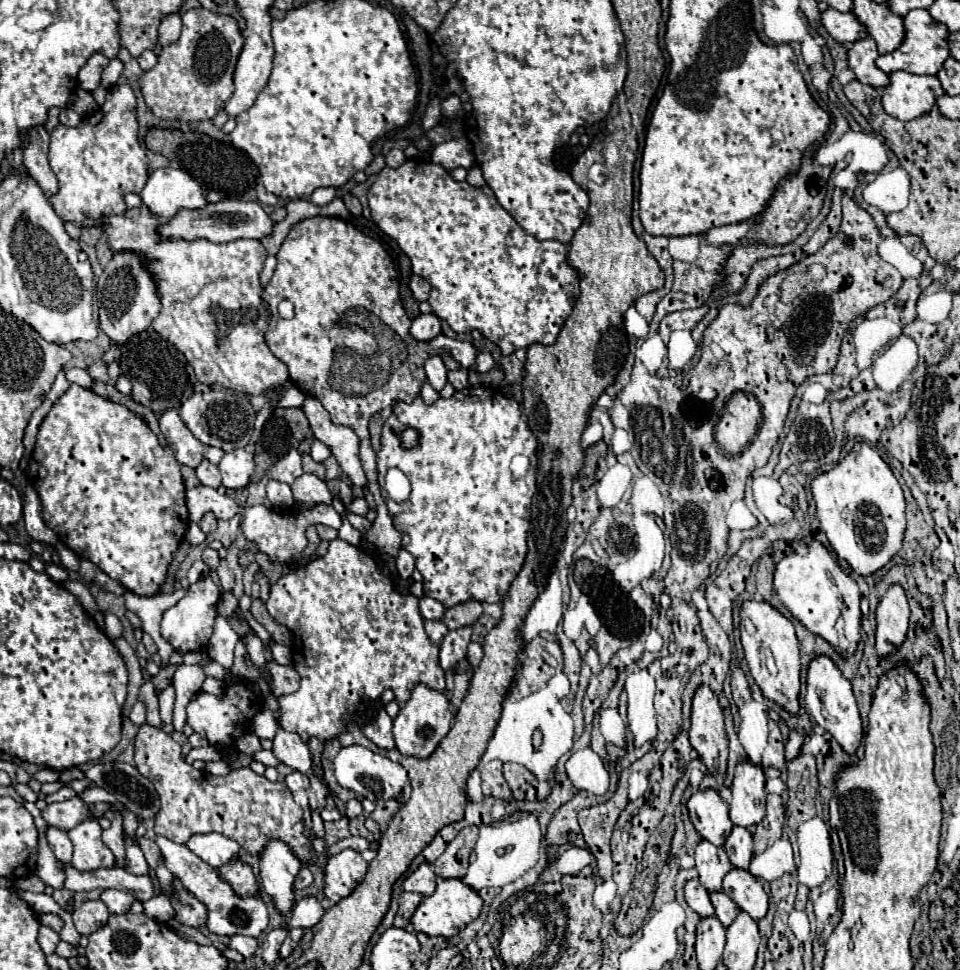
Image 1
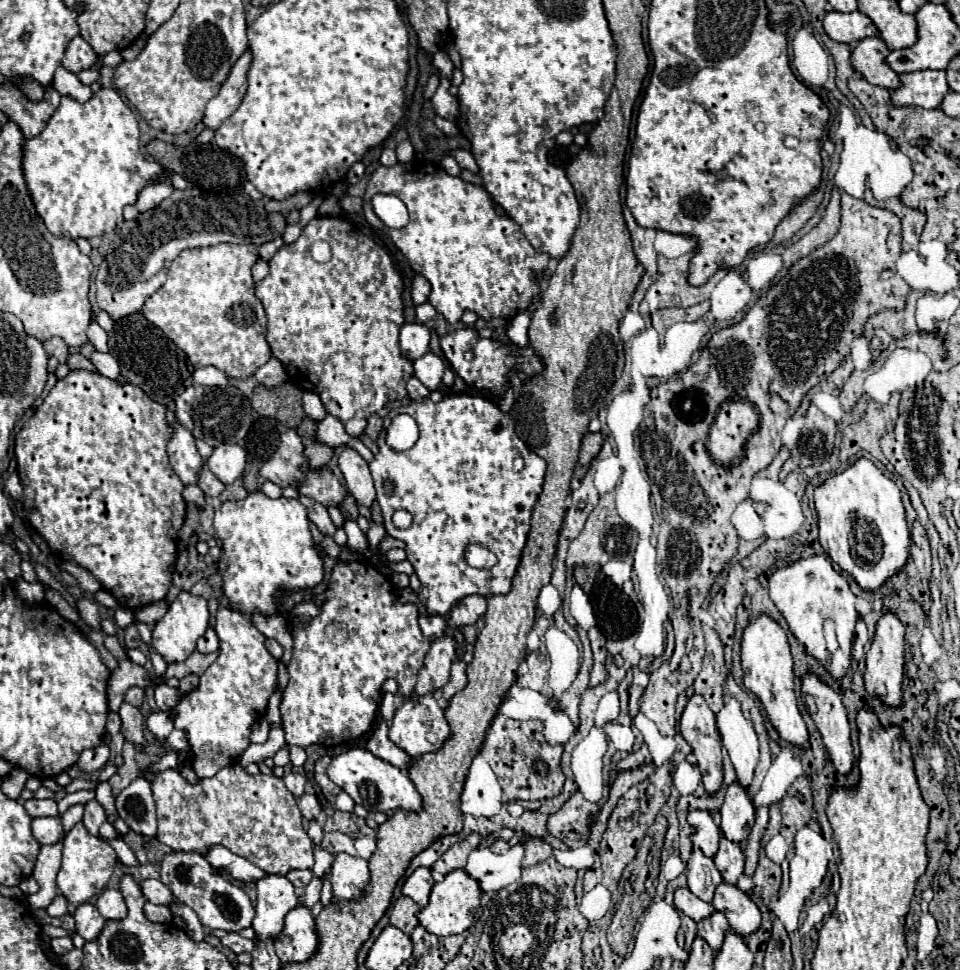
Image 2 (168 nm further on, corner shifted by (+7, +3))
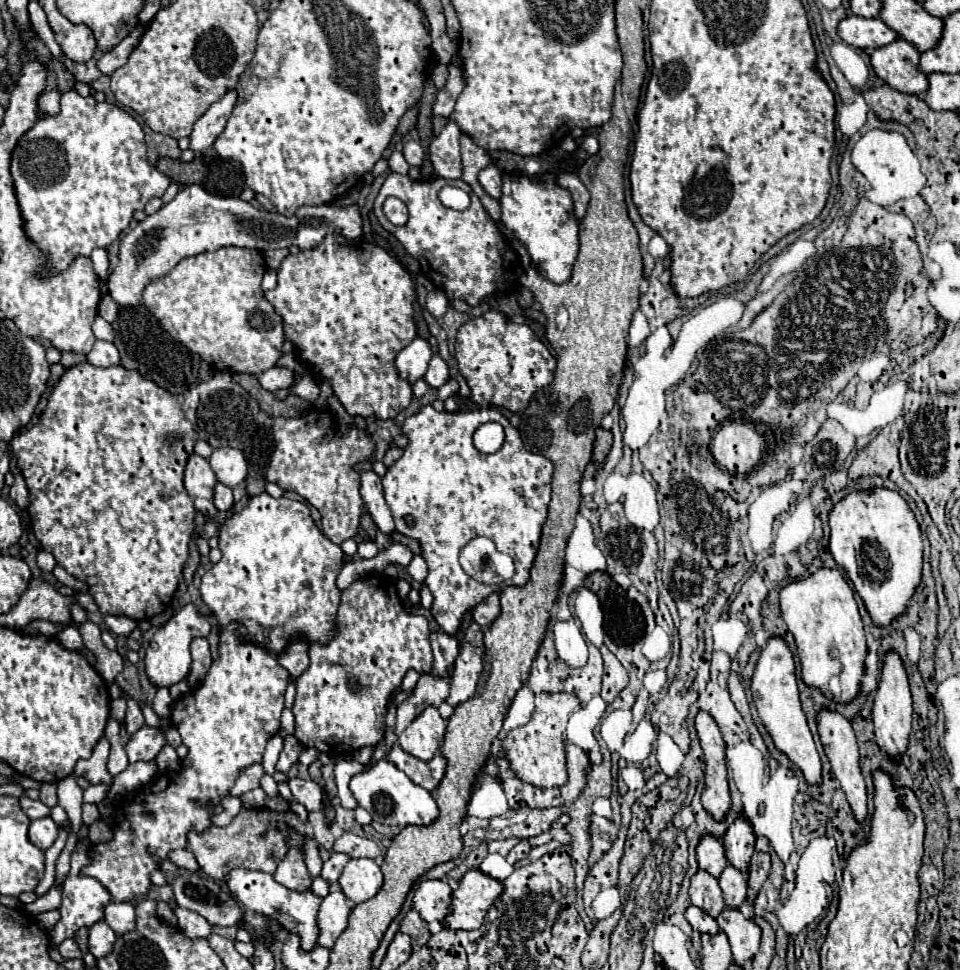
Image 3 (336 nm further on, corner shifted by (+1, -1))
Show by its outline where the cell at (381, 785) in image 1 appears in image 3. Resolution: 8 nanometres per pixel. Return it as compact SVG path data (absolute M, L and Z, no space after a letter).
M386 758L376 762L366 772L356 774L350 780L350 790L352 790L354 798L358 800L358 806L368 810L372 820L376 820L380 824L400 826L400 828L410 826L410 824L428 826L428 824L432 824L438 818L438 806L436 806L432 794L428 790L424 790L422 786L414 784L402 770L398 770Z

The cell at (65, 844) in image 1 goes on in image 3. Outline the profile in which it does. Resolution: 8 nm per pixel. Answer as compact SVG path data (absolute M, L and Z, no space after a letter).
M50 816L38 818L38 820L32 820L30 822L28 840L34 846L38 846L40 850L48 850L54 844L56 838L58 838L58 826L54 824L54 820Z

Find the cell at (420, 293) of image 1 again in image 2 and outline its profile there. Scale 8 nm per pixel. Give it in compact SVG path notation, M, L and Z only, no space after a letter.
M416 276L412 280L412 300L414 304L424 304L428 300L428 294L430 294L430 284L424 276Z

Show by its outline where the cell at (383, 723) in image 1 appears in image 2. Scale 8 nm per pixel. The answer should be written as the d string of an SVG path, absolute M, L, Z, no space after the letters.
M380 720L380 722L374 726L374 730L372 730L372 734L370 734L368 742L366 742L366 748L368 748L374 756L378 756L378 758L382 758L382 760L386 760L386 762L390 762L390 764L394 764L394 766L400 768L400 770L408 768L410 762L412 762L412 758L410 758L404 750L400 750L400 748L388 738L388 726L386 726L384 720Z

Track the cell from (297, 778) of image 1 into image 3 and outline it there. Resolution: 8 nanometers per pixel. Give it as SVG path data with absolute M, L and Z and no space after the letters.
M292 778L288 780L290 790L294 794L294 798L306 806L308 812L316 812L322 810L322 788L312 782L312 780L302 780L302 778Z

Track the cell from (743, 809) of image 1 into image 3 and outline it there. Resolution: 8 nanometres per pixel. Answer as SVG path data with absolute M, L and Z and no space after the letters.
M744 816L734 820L734 824L724 834L722 842L724 842L728 864L738 868L740 872L748 872L750 858L752 858L752 852L754 852L756 836L754 836L752 826L748 824L748 820Z

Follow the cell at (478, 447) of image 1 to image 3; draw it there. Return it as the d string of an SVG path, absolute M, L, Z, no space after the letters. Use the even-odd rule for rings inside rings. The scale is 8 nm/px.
M424 406L418 414L406 418L404 422L404 434L408 436L410 444L404 448L402 458L388 468L388 474L384 476L384 496L388 502L388 508L392 510L392 518L396 522L396 530L416 538L422 544L422 556L428 564L428 576L424 584L430 588L434 596L432 614L440 628L454 636L460 628L460 620L466 610L474 608L486 596L492 592L498 592L498 586L486 586L482 582L472 580L460 566L458 554L460 550L476 536L490 538L500 552L506 552L514 558L516 574L512 578L514 586L524 586L532 562L536 558L536 550L540 544L542 524L548 514L550 504L550 482L552 482L552 464L540 454L532 454L524 448L518 430L494 408L472 408L462 412L436 412L432 406ZM484 422L498 422L504 426L506 442L504 446L494 454L482 454L472 444L474 430ZM406 516L412 516L414 524L406 524Z

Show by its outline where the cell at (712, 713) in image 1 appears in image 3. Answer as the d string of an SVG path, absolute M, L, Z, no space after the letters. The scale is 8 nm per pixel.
M698 712L696 730L706 754L706 786L700 800L704 810L716 822L720 822L730 810L730 792L726 780L726 744L722 740L718 724L706 712Z

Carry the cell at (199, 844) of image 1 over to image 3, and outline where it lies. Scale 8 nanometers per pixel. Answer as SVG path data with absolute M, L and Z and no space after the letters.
M236 868L230 872L228 880L226 880L232 896L248 910L262 914L264 918L280 924L286 932L298 934L300 938L300 948L310 952L316 948L316 940L320 936L320 928L316 924L316 914L320 908L322 898L316 896L312 890L306 892L294 892L290 888L284 888L282 884L278 884L270 874L264 872L254 872L254 870L244 870L244 868Z

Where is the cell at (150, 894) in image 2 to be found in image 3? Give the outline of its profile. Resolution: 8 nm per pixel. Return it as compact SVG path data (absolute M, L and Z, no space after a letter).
M174 904L174 910L176 910L176 916L178 916L178 926L180 926L182 932L186 932L186 936L190 936L190 938L210 938L212 926L208 924L206 918L202 918L196 912L184 910L176 904Z

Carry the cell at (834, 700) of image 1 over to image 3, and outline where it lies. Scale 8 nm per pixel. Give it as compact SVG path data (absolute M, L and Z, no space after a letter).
M822 708L818 712L818 734L820 734L822 746L824 746L824 754L830 760L832 772L834 772L836 780L840 782L840 788L844 790L846 800L848 800L848 804L852 808L852 814L854 814L856 822L862 824L864 818L866 818L866 784L864 784L864 776L860 772L860 754L858 754L852 724L842 714Z

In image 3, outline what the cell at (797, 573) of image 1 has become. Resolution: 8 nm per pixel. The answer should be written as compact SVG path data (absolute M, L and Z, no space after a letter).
M820 568L810 578L782 588L780 606L782 618L796 640L804 684L818 688L828 698L828 682L832 676L838 676L842 688L840 704L852 702L860 692L860 680L864 676L866 640L858 604L844 576L838 570Z

